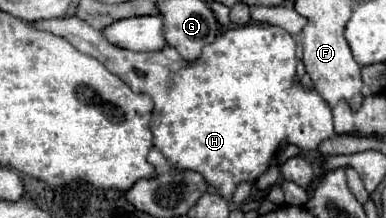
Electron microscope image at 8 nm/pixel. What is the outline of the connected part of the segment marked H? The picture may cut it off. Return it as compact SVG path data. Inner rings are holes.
M63 17L63 19L47 19L33 23L37 29L53 31L69 39L79 51L93 55L101 61L113 75L123 79L133 91L147 93L153 103L153 119L151 119L151 133L153 145L169 159L171 165L177 169L191 169L201 171L209 185L213 185L221 197L231 201L235 187L241 181L253 183L263 171L267 171L271 157L275 157L279 143L287 139L289 143L297 145L303 151L317 149L317 145L329 137L335 137L333 131L333 115L329 105L321 99L317 91L305 91L303 85L295 85L295 41L293 37L281 27L267 27L267 25L245 25L227 29L217 39L205 47L199 59L193 63L185 63L181 55L173 47L165 47L161 51L151 53L137 53L123 47L117 47L105 39L105 35L93 29L79 17Z

